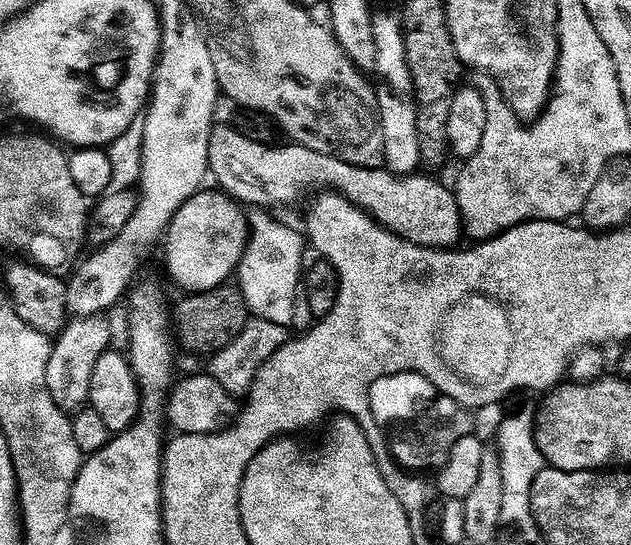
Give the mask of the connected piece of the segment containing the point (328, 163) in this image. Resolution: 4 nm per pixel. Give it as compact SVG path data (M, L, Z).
M214 126L209 137L208 174L217 178L216 186L226 195L232 195L242 205L252 205L274 209L280 203L293 203L308 187L334 187L335 190L357 208L365 211L374 223L381 224L391 233L424 247L452 247L463 235L461 211L452 190L449 191L429 173L396 175L393 171L380 167L356 167L350 163L339 161L333 155L324 155L318 151L307 149L292 141L286 147L268 147L233 127Z

